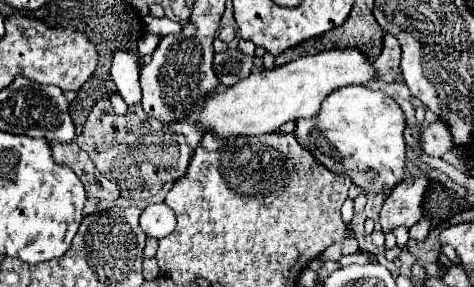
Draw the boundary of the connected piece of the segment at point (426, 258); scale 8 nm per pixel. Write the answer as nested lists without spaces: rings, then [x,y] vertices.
[[[437,227],[429,232],[423,241],[409,239],[407,248],[409,252],[422,263],[436,263],[441,254],[439,234],[443,227]]]

